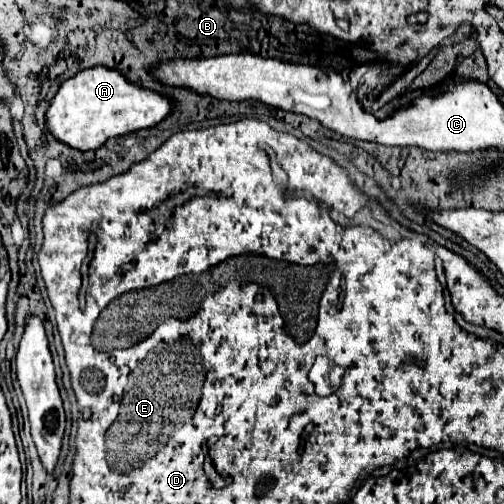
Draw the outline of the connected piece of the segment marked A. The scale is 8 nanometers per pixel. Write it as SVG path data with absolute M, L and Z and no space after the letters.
M93 67L79 71L59 87L45 113L45 125L57 141L79 151L95 151L109 137L157 125L171 113L171 109L173 105L167 97L129 83L119 71Z

